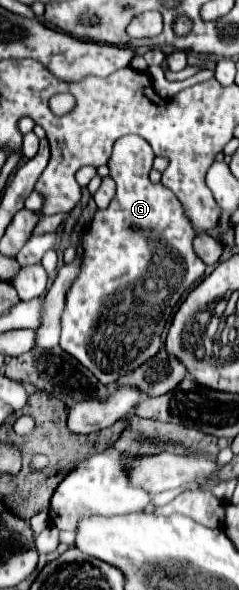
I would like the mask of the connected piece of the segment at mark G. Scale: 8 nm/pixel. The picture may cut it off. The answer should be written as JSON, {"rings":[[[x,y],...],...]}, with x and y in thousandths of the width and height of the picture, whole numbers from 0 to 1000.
{"rings":[[[510,231],[502,237],[485,237],[477,244],[477,254],[469,254],[469,264],[460,264],[460,275],[452,275],[452,285],[460,285],[460,298],[477,308],[485,308],[485,332],[469,336],[469,346],[452,346],[452,353],[435,356],[402,356],[393,368],[381,375],[377,386],[351,402],[351,437],[347,453],[335,468],[318,471],[318,478],[301,481],[285,502],[276,502],[276,522],[268,522],[268,532],[259,532],[259,569],[251,569],[251,590],[268,597],[285,597],[293,603],[310,603],[343,620],[360,620],[427,651],[444,654],[469,654],[502,637],[527,637],[544,631],[561,631],[577,620],[594,620],[611,610],[628,610],[669,590],[678,590],[678,563],[703,549],[703,542],[720,539],[720,532],[745,525],[745,512],[762,508],[770,495],[854,468],[854,444],[820,434],[812,420],[803,420],[803,407],[820,400],[820,390],[803,386],[803,376],[787,373],[778,359],[770,359],[770,349],[736,339],[728,325],[686,319],[686,312],[644,312],[628,308],[619,302],[619,292],[636,285],[636,271],[644,271],[644,258],[628,251],[628,244],[586,234],[586,231]]]}

